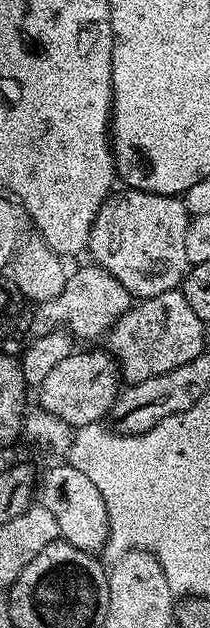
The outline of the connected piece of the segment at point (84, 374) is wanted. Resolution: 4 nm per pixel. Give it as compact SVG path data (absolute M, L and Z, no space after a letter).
M103 348L100 349L93 353L73 351L66 359L62 359L62 363L58 363L58 367L54 367L54 371L50 371L50 375L46 375L38 387L39 408L73 427L103 422L120 396L122 374L116 358Z

